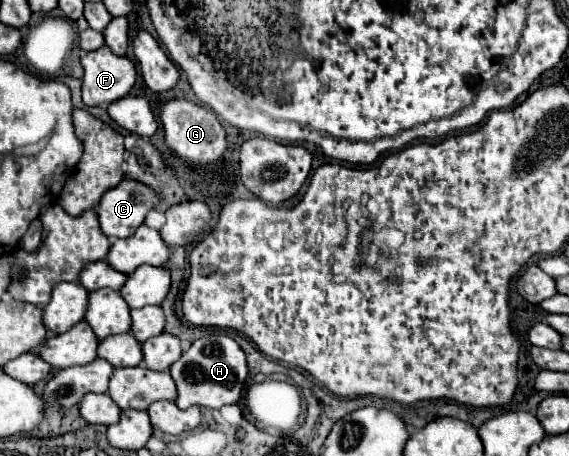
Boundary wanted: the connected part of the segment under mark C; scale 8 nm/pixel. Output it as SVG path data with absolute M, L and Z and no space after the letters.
M124 179L118 187L106 191L100 199L100 205L98 205L98 219L100 219L100 229L106 237L110 239L126 239L130 237L136 227L140 227L144 223L144 217L146 213L158 203L158 197L156 193L146 187L146 185L140 185L138 181L128 181Z

